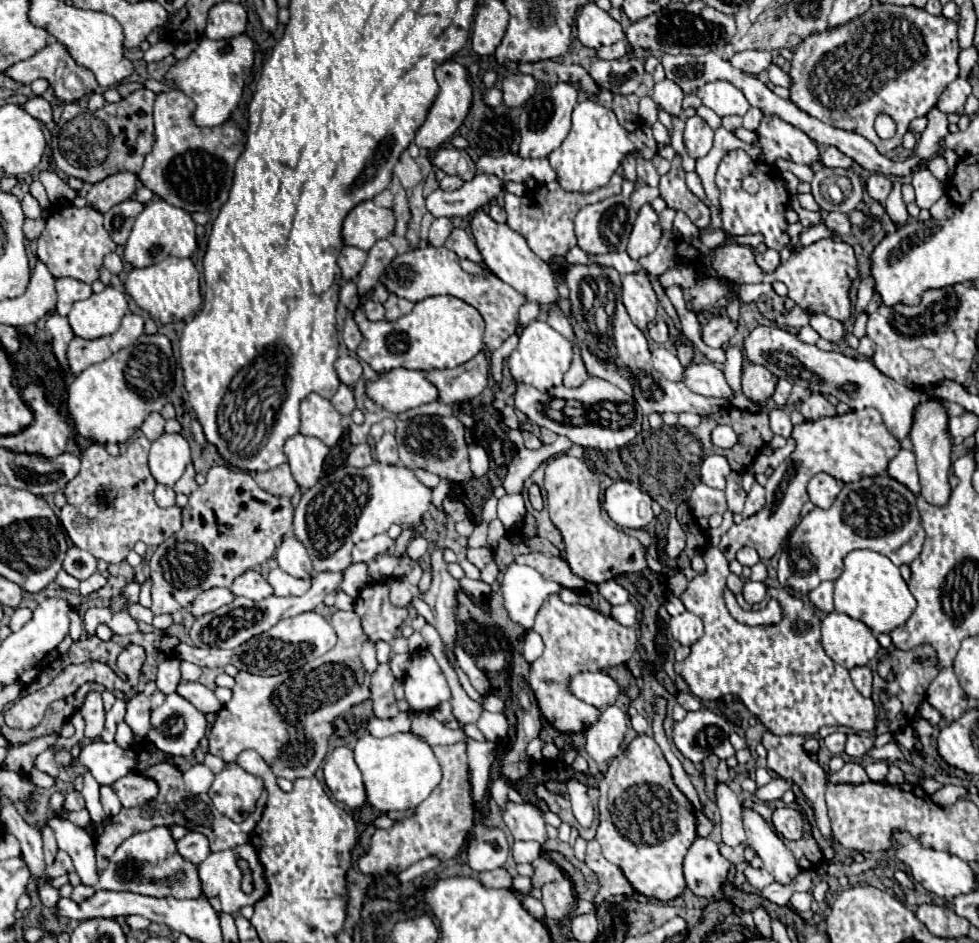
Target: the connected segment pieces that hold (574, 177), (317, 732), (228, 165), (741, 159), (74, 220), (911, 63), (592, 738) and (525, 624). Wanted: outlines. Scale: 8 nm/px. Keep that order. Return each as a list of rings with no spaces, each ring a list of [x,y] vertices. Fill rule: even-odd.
[[[585,99],[573,109],[573,125],[561,147],[549,153],[549,163],[557,173],[557,183],[569,193],[593,193],[603,187],[617,171],[625,155],[651,159],[657,153],[657,143],[647,125],[639,127],[637,133],[625,133],[615,113],[603,105]]]
[[[335,611],[331,615],[331,625],[337,631],[337,645],[325,653],[323,657],[311,661],[311,665],[305,665],[293,673],[281,673],[275,677],[263,677],[263,675],[251,675],[247,671],[239,671],[235,677],[233,697],[223,709],[217,713],[215,725],[209,733],[209,753],[225,759],[227,763],[237,761],[239,753],[245,749],[257,751],[265,763],[271,767],[275,777],[285,777],[289,781],[295,781],[299,777],[313,777],[319,765],[323,763],[327,749],[329,749],[329,737],[333,733],[333,721],[343,715],[349,707],[369,699],[369,675],[363,669],[363,663],[359,659],[361,645],[367,639],[361,629],[361,619],[355,611]]]
[[[171,89],[155,99],[155,145],[137,177],[173,207],[187,213],[211,213],[227,201],[233,167],[241,153],[243,133],[231,119],[219,127],[197,127],[193,123],[193,101],[185,93]]]
[[[743,149],[729,151],[717,169],[715,175],[715,185],[719,189],[719,201],[721,201],[721,219],[723,219],[723,229],[731,235],[749,235],[749,233],[763,233],[765,235],[765,245],[769,249],[781,251],[783,247],[789,247],[791,239],[787,235],[787,219],[785,219],[785,209],[789,201],[789,193],[783,185],[781,173],[763,161],[753,161]],[[745,175],[753,175],[759,179],[761,191],[757,195],[749,195],[743,191],[741,181]]]
[[[67,205],[51,209],[45,229],[37,239],[37,257],[47,265],[53,277],[73,277],[85,283],[93,283],[95,279],[99,279],[103,257],[115,249],[117,245],[103,227],[103,215],[93,207],[77,209],[73,205]]]
[[[873,3],[863,17],[857,17],[857,21],[851,21],[841,29],[809,35],[801,43],[801,47],[795,51],[791,59],[789,69],[791,101],[799,105],[801,111],[805,111],[811,117],[817,117],[823,123],[863,135],[877,147],[879,153],[885,155],[887,151],[901,145],[905,131],[909,131],[909,123],[915,117],[927,115],[937,105],[945,87],[957,79],[959,75],[957,55],[959,55],[957,23],[953,19],[933,17],[919,7]],[[879,113],[887,113],[897,123],[895,137],[887,141],[879,139],[879,135],[873,129],[875,117]]]
[[[609,705],[599,719],[585,729],[585,751],[593,761],[607,761],[619,753],[621,741],[627,731],[627,719],[625,713]]]
[[[509,565],[503,577],[503,599],[509,619],[523,629],[531,629],[537,609],[551,593],[557,593],[561,585],[545,581],[535,569],[525,565]]]

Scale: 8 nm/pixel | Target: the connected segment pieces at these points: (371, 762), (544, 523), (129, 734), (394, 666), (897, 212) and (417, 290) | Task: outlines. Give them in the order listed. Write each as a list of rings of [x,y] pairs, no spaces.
[[[395,733],[383,739],[363,735],[357,741],[353,753],[355,763],[363,775],[367,803],[381,813],[417,807],[441,781],[441,767],[433,757],[431,747],[419,741],[413,733]]]
[[[543,509],[541,513],[535,513],[535,511],[531,511],[533,513],[533,517],[537,519],[537,529],[539,529],[539,537],[545,537],[545,539],[549,539],[557,549],[561,549],[561,553],[563,553],[563,539],[561,539],[561,533],[559,533],[559,529],[549,521],[549,517],[547,517],[547,511]]]
[[[123,721],[121,725],[117,725],[117,735],[115,735],[115,743],[123,749],[129,749],[133,745],[133,731],[129,729],[129,725]]]
[[[403,653],[403,655],[393,655],[391,657],[391,671],[397,679],[401,679],[405,675],[405,669],[409,669],[409,653]]]
[[[895,181],[893,183],[893,193],[887,197],[885,201],[885,209],[887,209],[887,215],[889,219],[895,223],[895,225],[905,225],[907,219],[909,219],[909,213],[907,213],[907,207],[901,199],[901,183]]]
[[[445,247],[411,249],[403,255],[397,255],[391,261],[391,271],[387,267],[385,275],[381,277],[381,283],[387,287],[389,293],[409,299],[413,303],[433,297],[433,295],[453,295],[473,305],[485,319],[485,349],[487,351],[499,349],[501,343],[513,335],[519,323],[517,311],[525,303],[525,297],[521,293],[505,285],[491,271],[485,271],[483,267],[475,265],[469,259],[459,259],[453,251]]]

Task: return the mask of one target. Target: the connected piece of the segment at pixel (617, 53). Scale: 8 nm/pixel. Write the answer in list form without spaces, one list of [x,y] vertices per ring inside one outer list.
[[[619,41],[615,45],[609,45],[609,47],[599,47],[597,49],[597,57],[599,59],[621,59],[621,57],[627,57],[631,53],[627,41]]]

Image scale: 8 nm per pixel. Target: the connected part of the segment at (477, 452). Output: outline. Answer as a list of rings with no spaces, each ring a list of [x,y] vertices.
[[[469,445],[469,461],[475,477],[483,477],[487,473],[487,453],[479,445]]]

